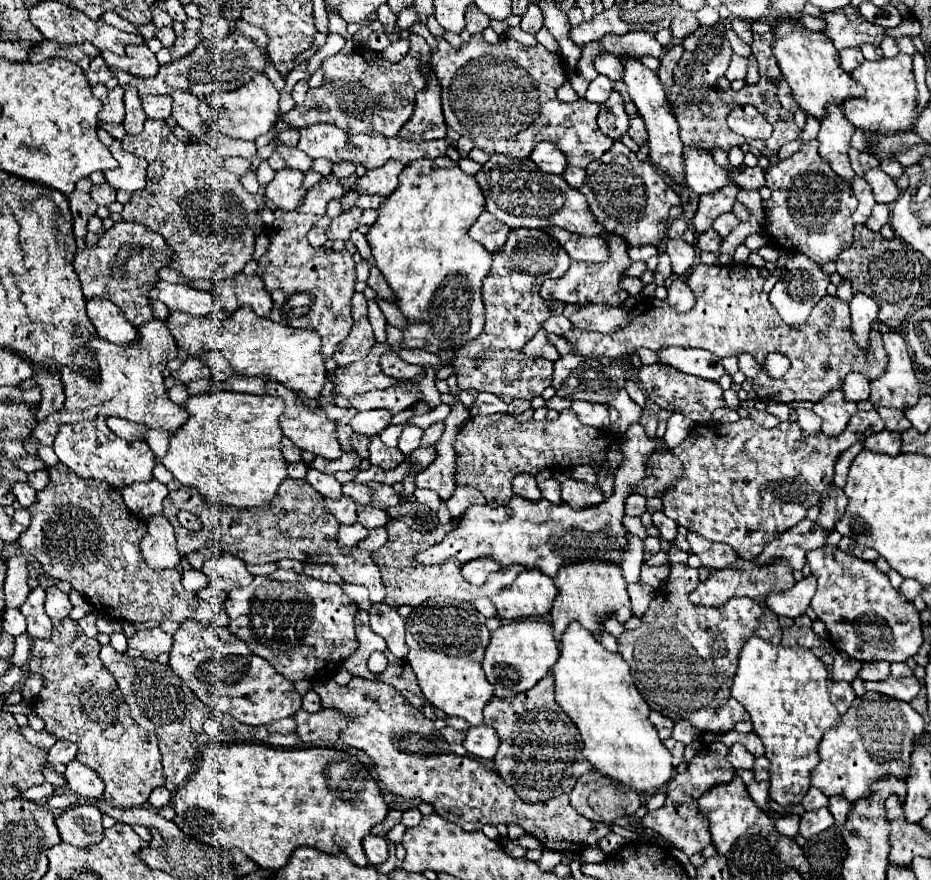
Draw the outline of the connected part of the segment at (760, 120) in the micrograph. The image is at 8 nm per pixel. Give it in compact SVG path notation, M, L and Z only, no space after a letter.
M752 105L732 109L726 121L734 133L745 138L767 140L772 135L772 125Z

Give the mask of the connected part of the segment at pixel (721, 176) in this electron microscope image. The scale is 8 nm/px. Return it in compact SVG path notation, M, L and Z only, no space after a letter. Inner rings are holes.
M686 147L684 157L686 157L686 183L694 193L698 195L714 193L730 183L728 173L714 163L708 151Z

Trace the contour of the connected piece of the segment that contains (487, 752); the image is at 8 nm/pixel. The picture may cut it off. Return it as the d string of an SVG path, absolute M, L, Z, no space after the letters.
M480 725L480 727L472 727L468 733L466 733L466 739L464 739L464 749L474 755L474 757L480 757L480 759L492 759L498 751L498 745L500 745L500 739L496 735L496 731L492 731L492 727L488 725Z

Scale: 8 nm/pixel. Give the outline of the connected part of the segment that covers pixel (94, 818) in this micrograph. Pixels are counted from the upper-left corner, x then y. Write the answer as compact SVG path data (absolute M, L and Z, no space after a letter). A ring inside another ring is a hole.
M76 805L56 817L56 827L64 843L92 847L104 839L102 813L94 805Z

